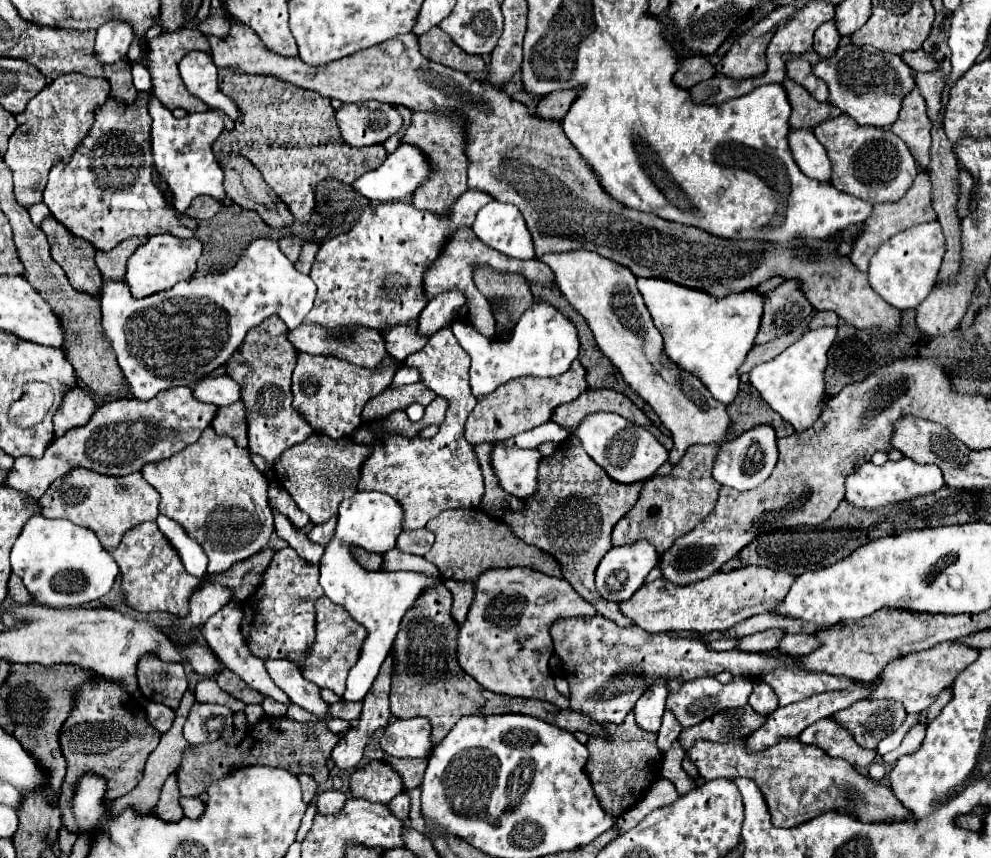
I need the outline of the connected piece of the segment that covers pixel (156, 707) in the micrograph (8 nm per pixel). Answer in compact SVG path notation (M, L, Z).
M148 701L146 703L146 713L148 713L148 719L152 721L152 725L160 733L166 733L172 727L172 723L174 723L174 709L170 709L164 703L152 703L152 701Z

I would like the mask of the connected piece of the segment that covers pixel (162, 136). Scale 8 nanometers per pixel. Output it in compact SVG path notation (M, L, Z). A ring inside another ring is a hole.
M156 97L150 99L150 115L152 119L152 153L154 153L154 171L164 177L168 187L174 193L174 209L184 215L190 207L192 199L198 195L212 195L216 199L224 197L222 187L222 169L218 161L214 161L212 143L222 133L224 123L216 111L204 113L188 113L186 119L176 119L168 109L160 105Z

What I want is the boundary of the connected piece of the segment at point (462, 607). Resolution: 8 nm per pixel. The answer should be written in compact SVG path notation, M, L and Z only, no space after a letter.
M454 579L444 580L444 585L453 595L452 617L461 625L468 613L474 597L474 583L472 581L457 581Z

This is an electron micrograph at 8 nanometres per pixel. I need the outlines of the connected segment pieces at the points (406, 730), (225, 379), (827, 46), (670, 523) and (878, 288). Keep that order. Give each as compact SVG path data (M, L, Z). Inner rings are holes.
M414 717L408 721L394 719L388 727L386 733L380 739L380 747L392 755L392 757L430 757L434 743L432 743L432 723L426 717Z
M228 375L214 377L214 379L200 379L200 383L192 387L192 391L196 393L196 399L214 403L218 407L226 407L242 399L240 385Z
M834 19L822 23L816 29L816 33L814 33L814 51L820 53L822 57L832 57L838 43L840 43L840 33L838 33L838 27L836 27Z
M692 445L684 457L672 467L668 475L652 477L644 481L640 499L636 505L616 523L612 531L612 545L632 543L636 539L648 539L662 555L670 549L672 541L690 529L694 529L714 507L720 491L720 483L712 477L712 461L718 445Z
M938 221L914 225L912 229L906 229L890 237L884 245L880 245L880 249L870 261L868 281L872 289L896 309L914 309L934 289L944 253L946 253L946 241ZM898 271L902 273L902 277L898 275Z

